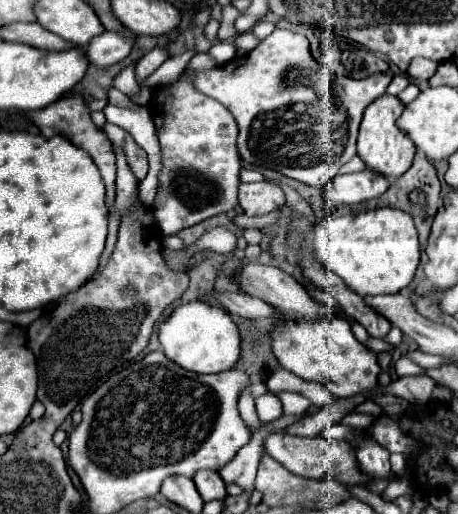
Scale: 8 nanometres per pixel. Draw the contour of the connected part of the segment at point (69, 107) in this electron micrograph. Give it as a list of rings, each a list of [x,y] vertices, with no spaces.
[[[82,95],[62,97],[42,111],[28,111],[28,113],[22,113],[22,115],[26,119],[30,119],[40,129],[40,133],[44,137],[52,137],[54,133],[62,133],[72,145],[84,149],[94,159],[94,163],[98,165],[98,169],[102,173],[104,185],[106,185],[106,207],[112,207],[114,199],[116,199],[116,155],[112,151],[112,143],[108,141],[108,137],[90,119],[90,109],[88,109],[86,99]]]

